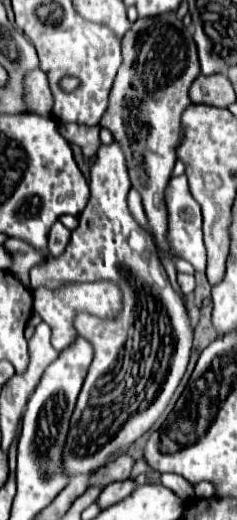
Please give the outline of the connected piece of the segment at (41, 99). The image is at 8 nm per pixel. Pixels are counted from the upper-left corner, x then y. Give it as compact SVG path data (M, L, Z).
M33 70L25 78L25 98L29 100L29 106L33 108L33 112L41 116L51 116L53 96L47 84L47 76L41 70Z

